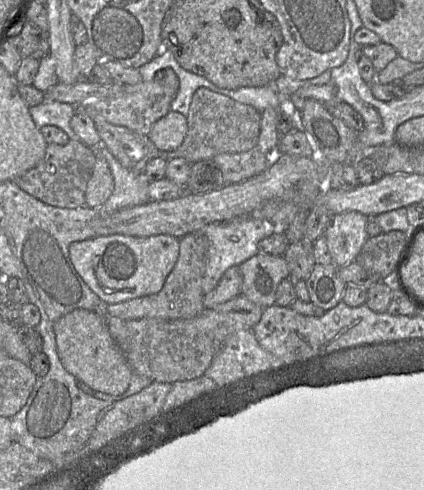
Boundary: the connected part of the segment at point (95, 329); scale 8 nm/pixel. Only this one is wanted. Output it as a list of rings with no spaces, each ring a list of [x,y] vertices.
[[[84,308],[74,309],[54,323],[54,333],[60,361],[77,381],[84,382],[95,391],[111,395],[120,395],[127,390],[133,371],[110,335],[104,316]]]

